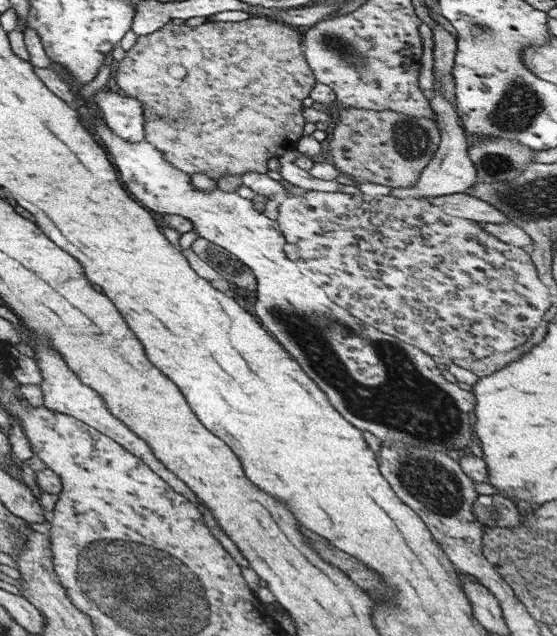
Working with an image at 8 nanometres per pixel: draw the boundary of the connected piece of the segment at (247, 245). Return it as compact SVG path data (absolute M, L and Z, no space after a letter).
M101 116L96 117L91 124L95 124L97 136L101 138L99 145L112 156L111 162L117 168L119 180L141 206L163 215L174 214L190 220L199 237L229 251L249 268L256 278L254 290L257 293L252 305L255 308L253 314L259 318L262 328L293 357L299 368L325 393L332 407L349 424L360 431L370 432L375 438L388 444L400 442L416 450L426 448L443 453L459 448L469 450L468 444L475 441L469 426L469 412L474 409L475 401L471 391L462 390L455 383L443 379L441 371L435 367L436 363L426 352L364 324L329 300L322 288L317 288L288 259L282 249L283 235L274 220L255 211L250 200L239 197L236 193L221 192L218 189L213 192L195 191L191 187L191 176L165 162L154 146L144 139L128 142L115 136L105 126Z

